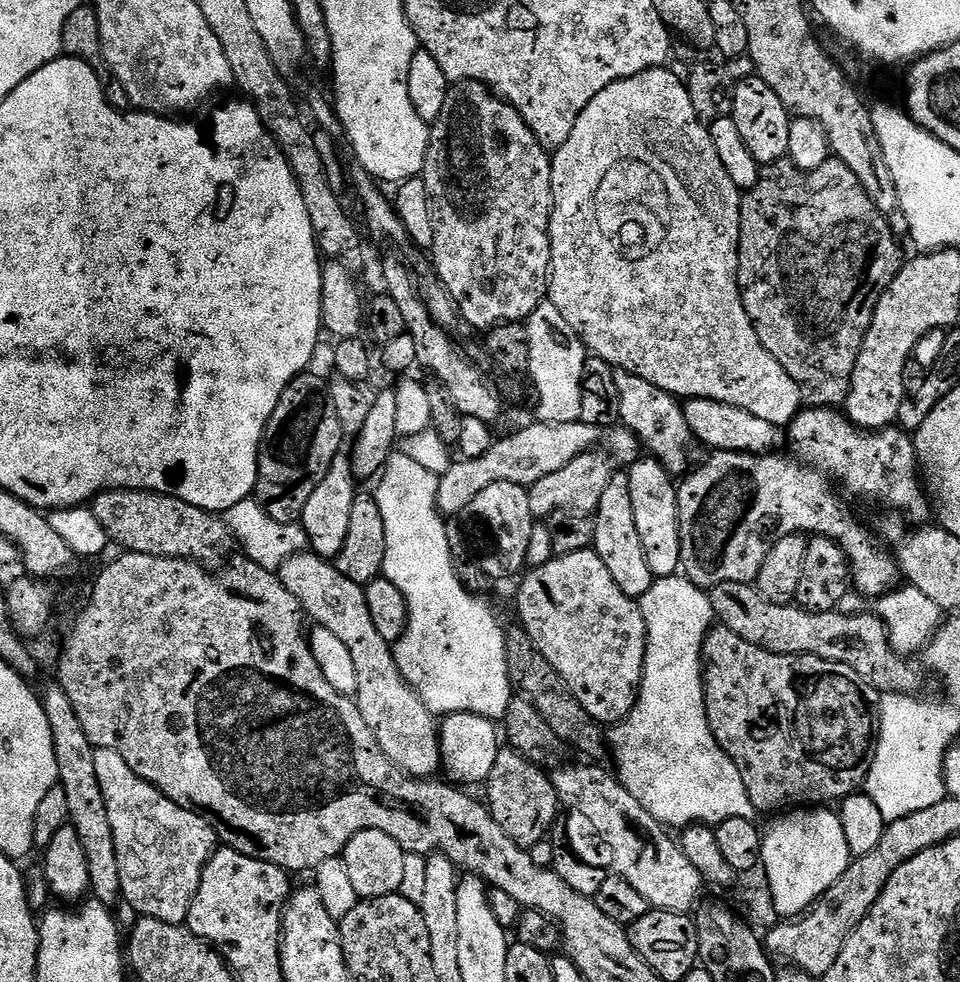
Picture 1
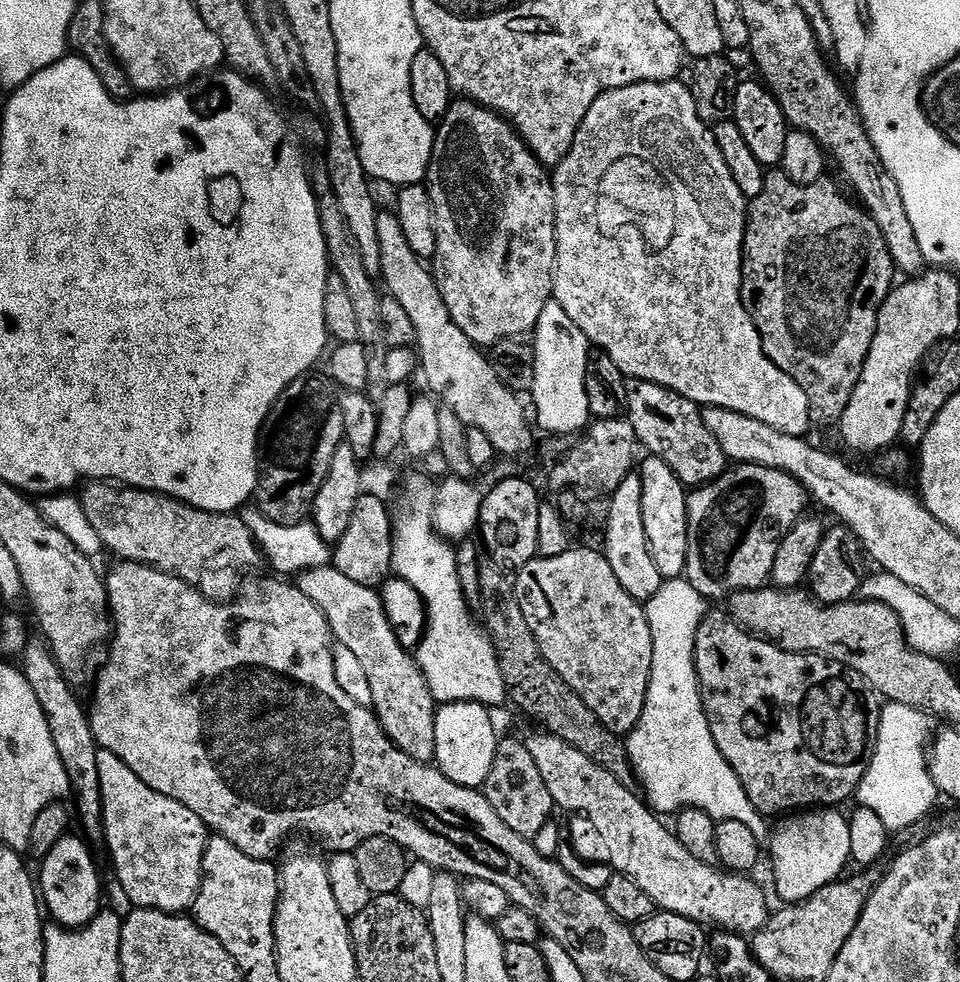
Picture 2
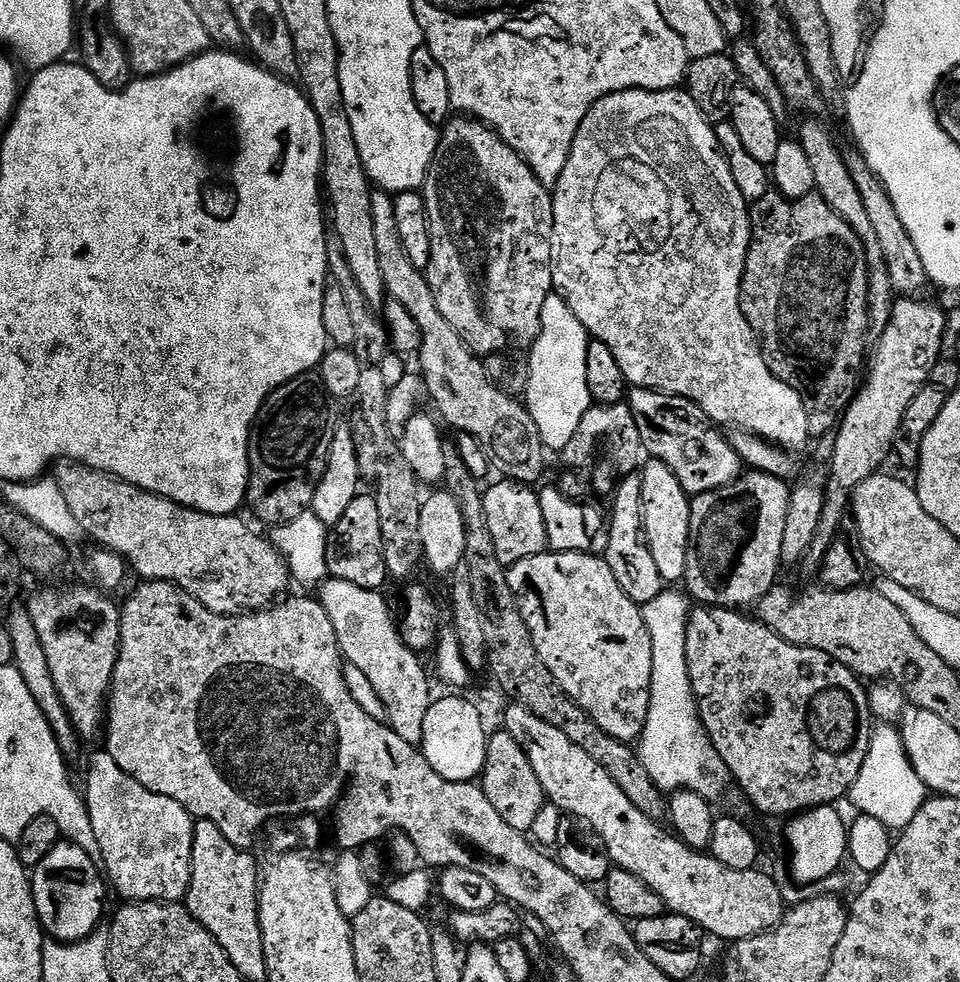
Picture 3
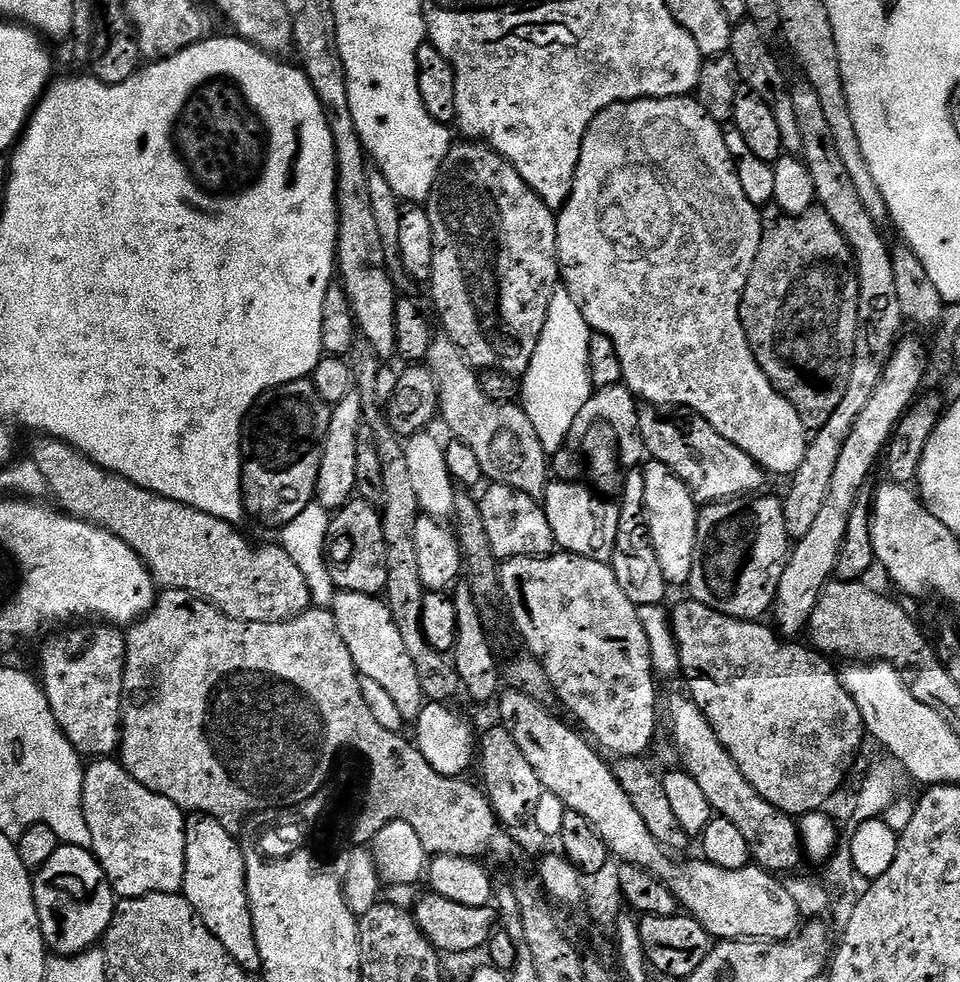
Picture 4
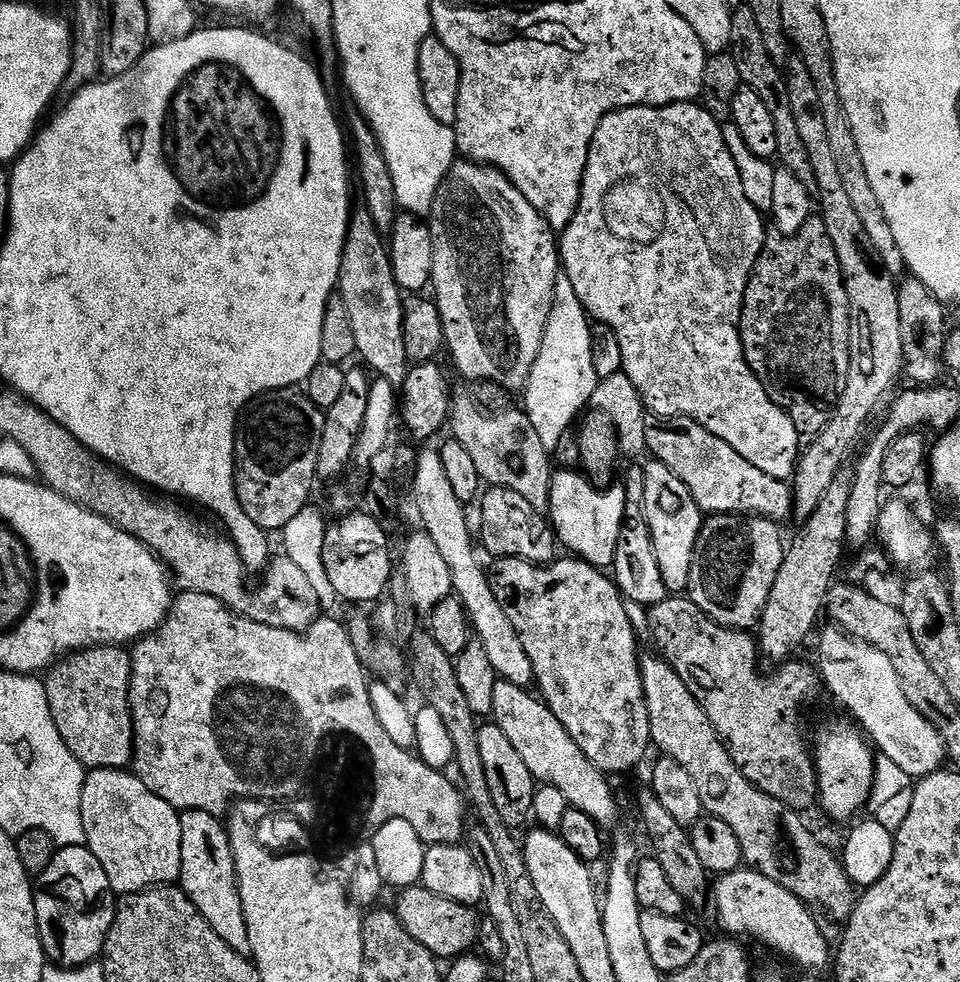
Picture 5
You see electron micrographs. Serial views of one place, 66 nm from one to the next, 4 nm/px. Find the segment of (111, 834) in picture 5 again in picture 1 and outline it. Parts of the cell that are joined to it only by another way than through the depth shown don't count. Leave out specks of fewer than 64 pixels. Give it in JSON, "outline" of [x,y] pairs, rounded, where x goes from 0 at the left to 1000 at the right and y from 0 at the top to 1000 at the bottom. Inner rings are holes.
{"outline":[[[102,762],[98,768],[98,780],[102,787],[102,797],[106,799],[106,809],[110,813],[115,845],[119,845],[119,866],[123,866],[123,894],[128,920],[133,920],[142,928],[143,934],[155,933],[169,939],[192,941],[208,901],[210,886],[227,863],[226,844],[208,828],[185,821],[159,798],[144,792],[144,788],[140,788],[140,784],[127,776],[127,768]]]}

